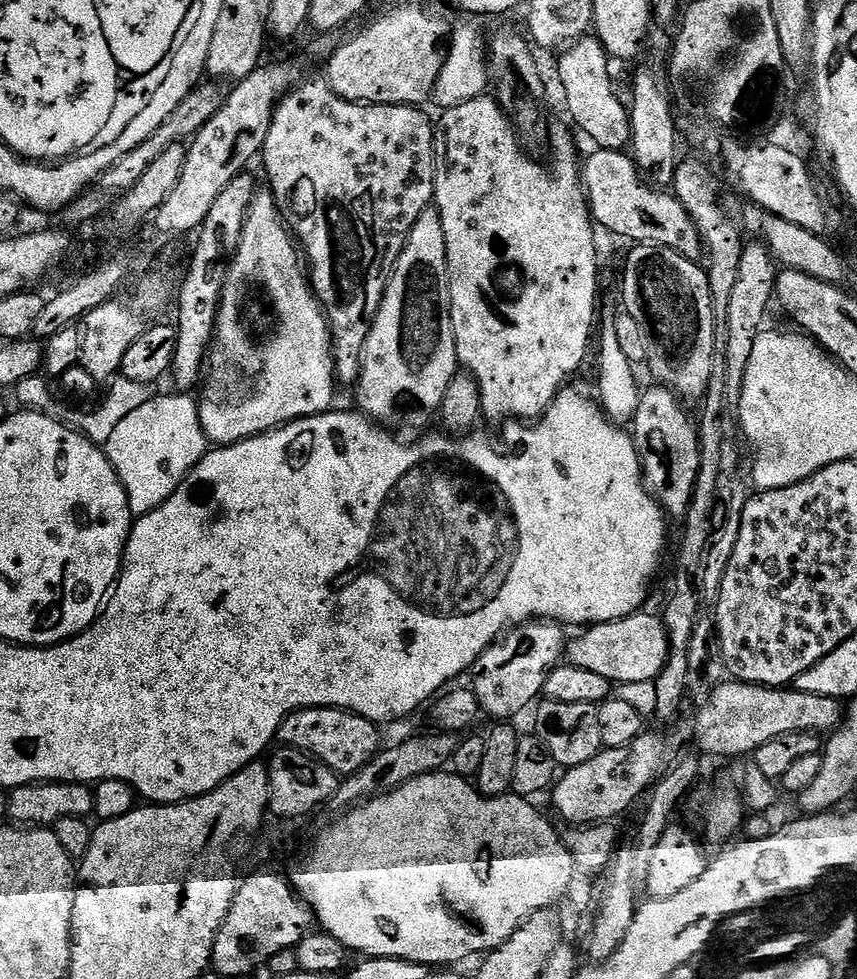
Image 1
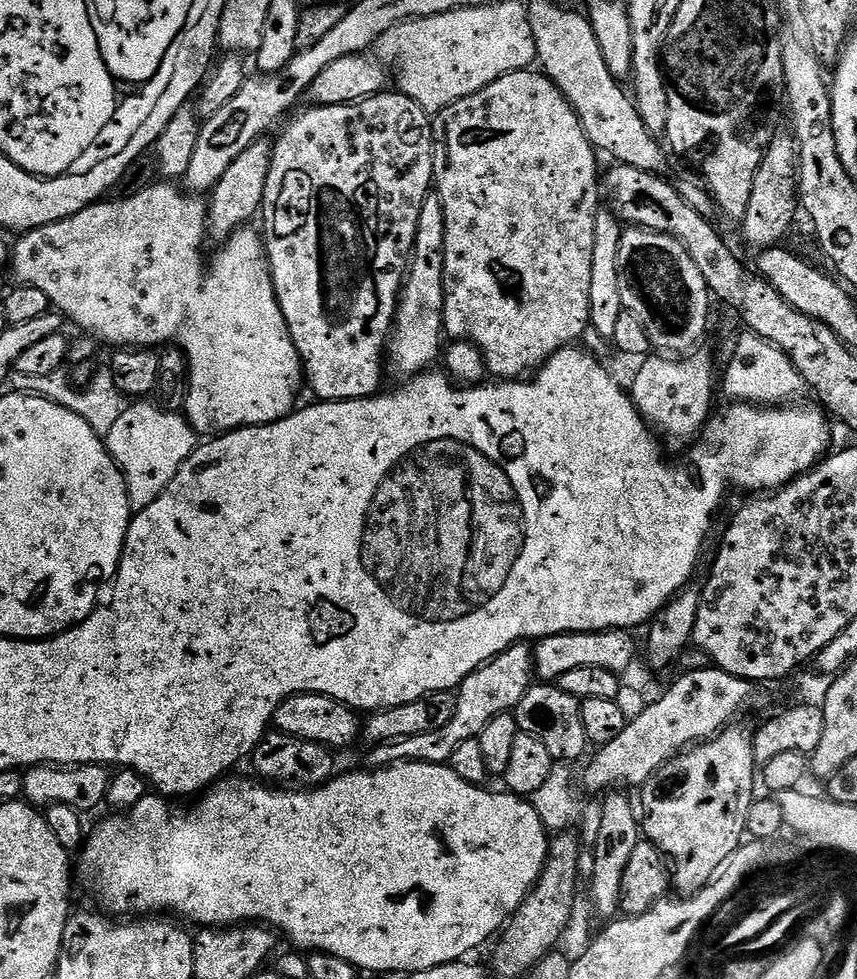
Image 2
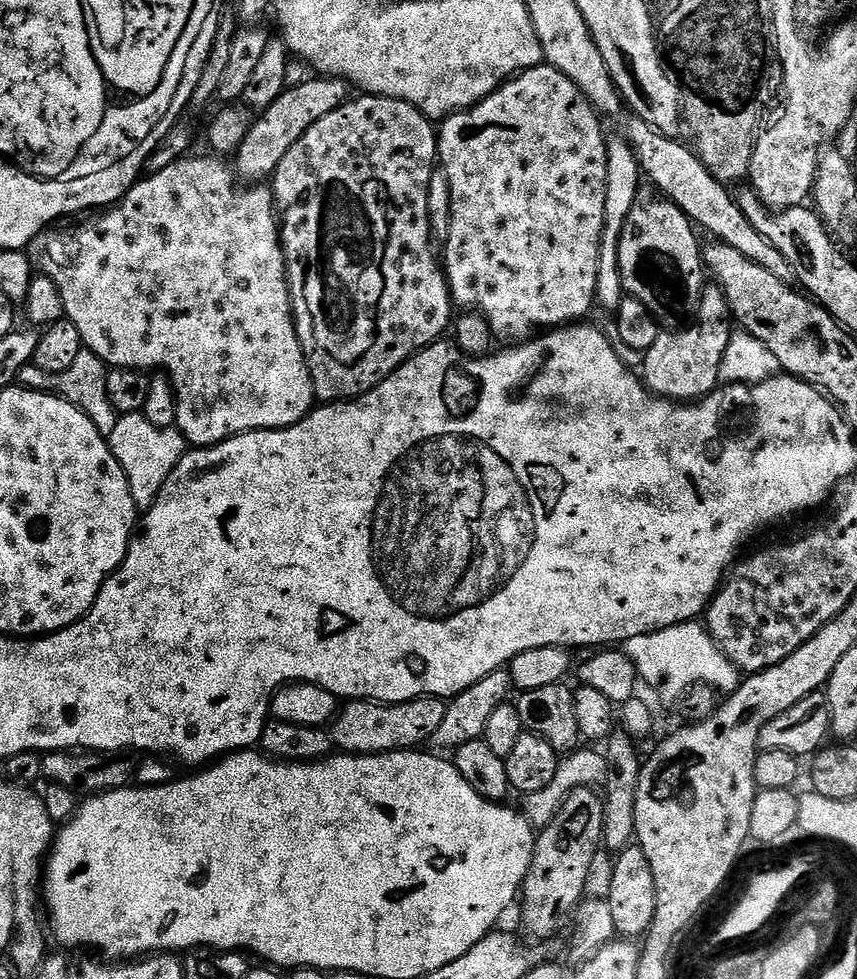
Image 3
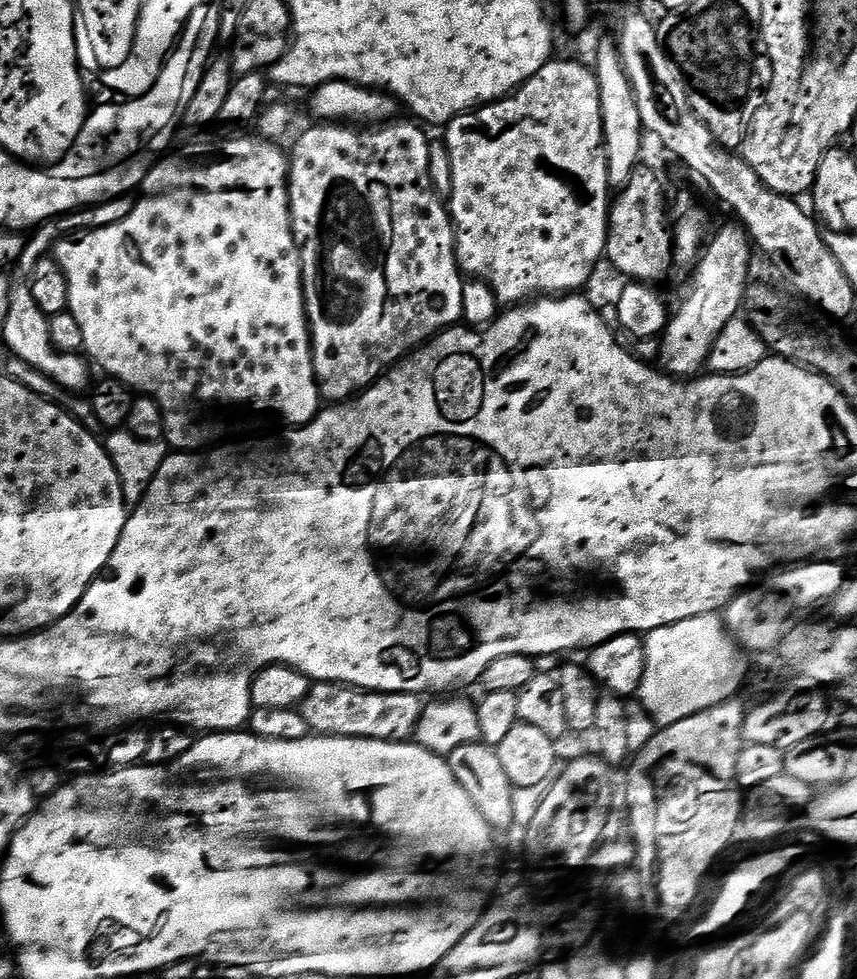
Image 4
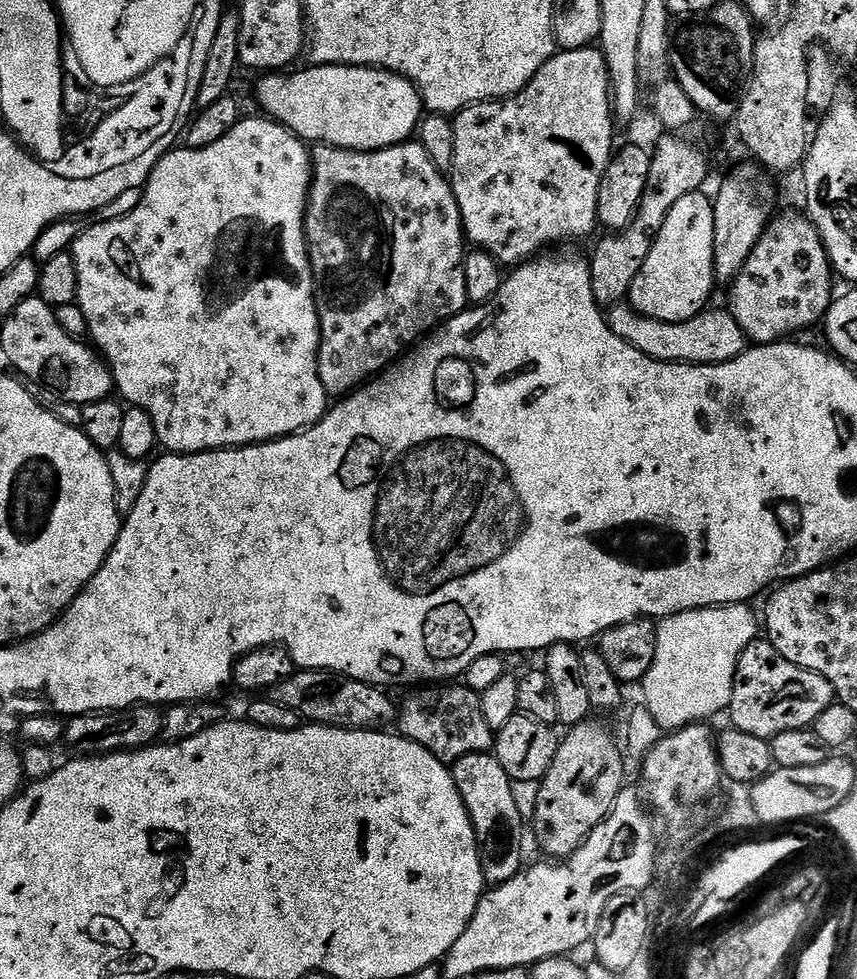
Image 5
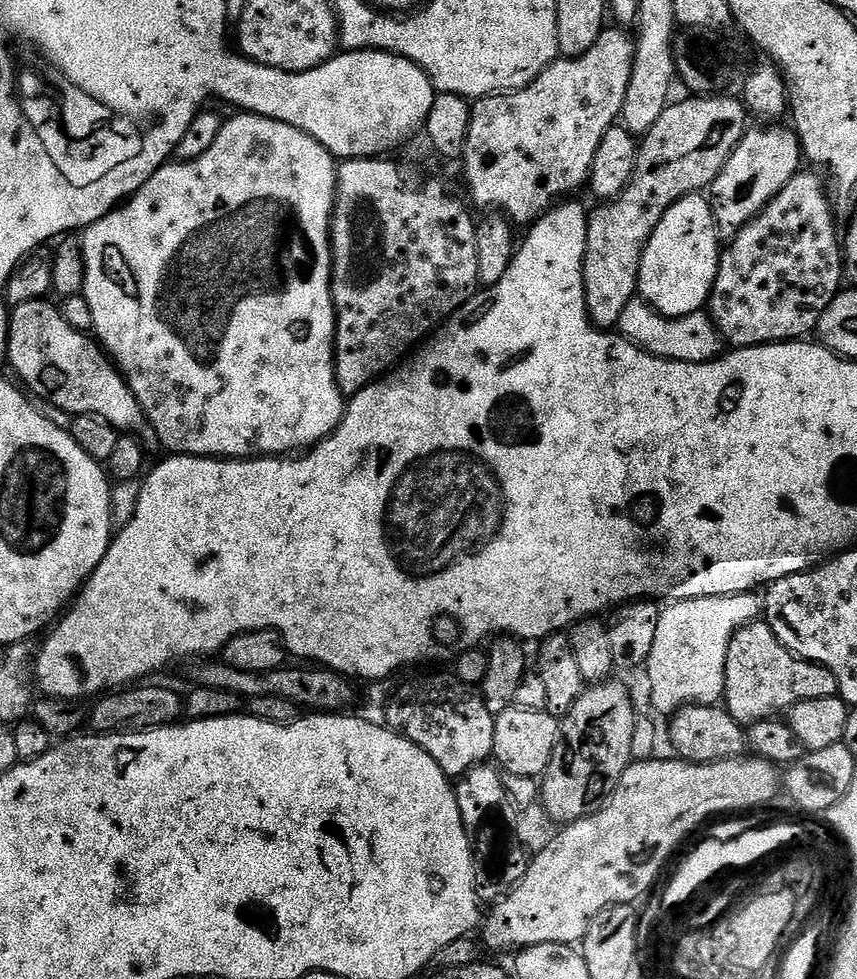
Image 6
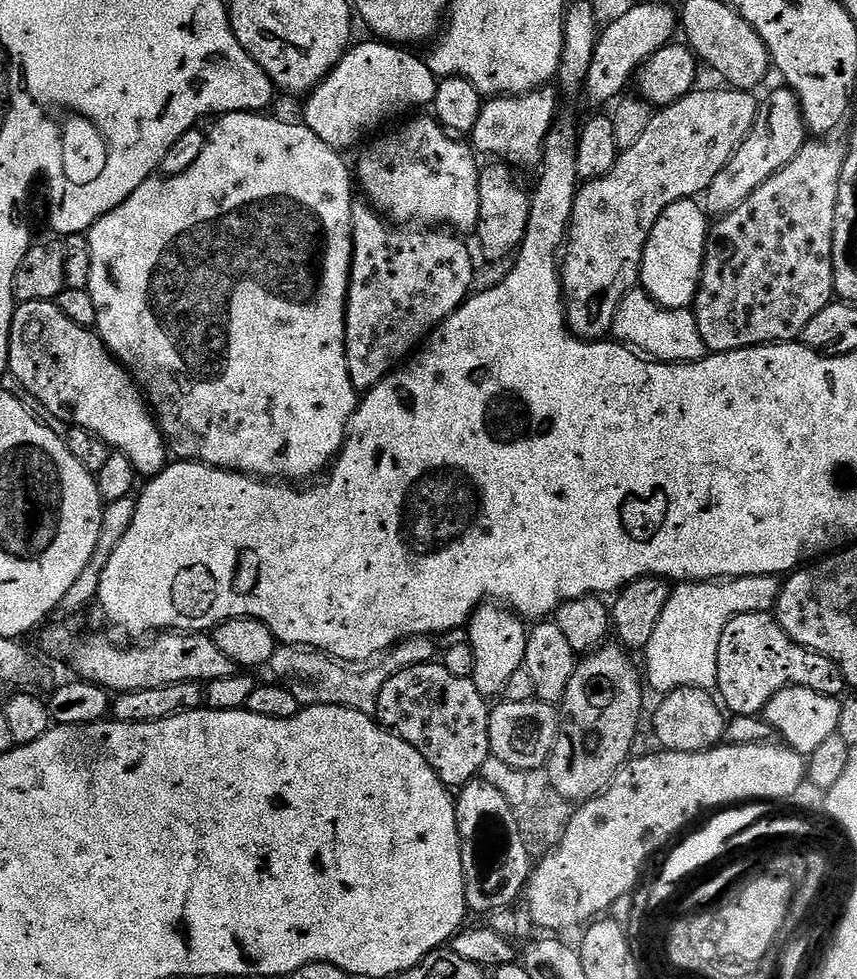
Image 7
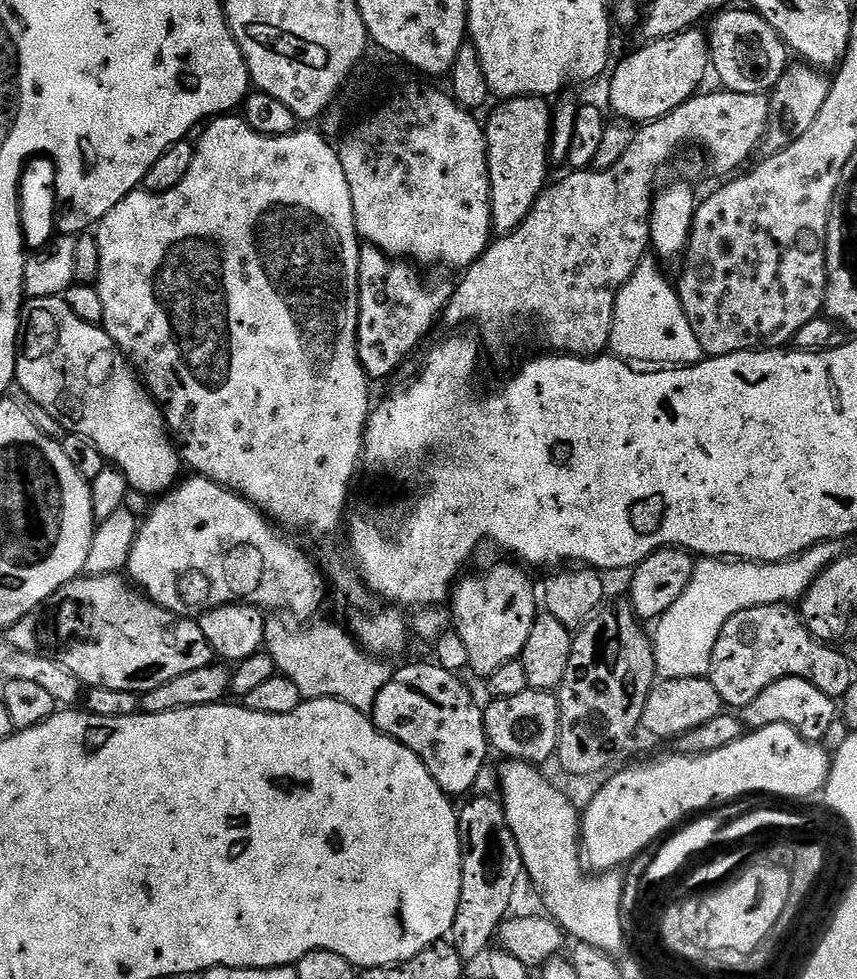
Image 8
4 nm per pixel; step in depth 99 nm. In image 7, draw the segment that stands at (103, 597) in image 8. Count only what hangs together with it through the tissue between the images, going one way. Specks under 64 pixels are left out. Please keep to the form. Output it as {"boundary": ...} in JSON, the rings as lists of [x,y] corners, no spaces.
{"boundary":[[[56,624],[44,636],[44,648],[52,656],[61,656],[72,663],[72,668],[81,680],[101,684],[109,693],[154,690],[158,686],[170,686],[178,682],[194,682],[207,686],[214,679],[230,678],[238,672],[238,665],[203,632],[167,632],[155,637],[156,644],[145,648],[123,648],[104,636],[72,636],[64,624]]]}

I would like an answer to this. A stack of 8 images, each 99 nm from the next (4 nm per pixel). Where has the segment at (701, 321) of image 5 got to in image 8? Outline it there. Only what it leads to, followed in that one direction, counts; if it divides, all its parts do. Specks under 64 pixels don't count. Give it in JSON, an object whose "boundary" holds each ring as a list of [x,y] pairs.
{"boundary":[[[645,258],[634,270],[630,282],[618,290],[614,322],[610,334],[610,352],[621,360],[640,366],[687,366],[705,359],[698,337],[690,327],[690,318],[682,310],[679,291],[660,273],[655,259]]]}

